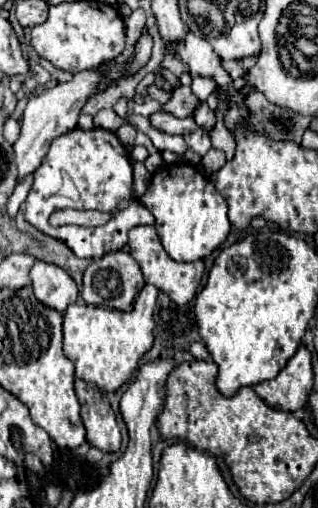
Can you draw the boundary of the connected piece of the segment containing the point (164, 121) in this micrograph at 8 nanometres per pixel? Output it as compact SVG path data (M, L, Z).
M157 112L151 116L151 122L155 128L167 132L167 134L191 134L197 130L197 124L191 116L187 118L177 118L173 114L167 114L167 112Z

